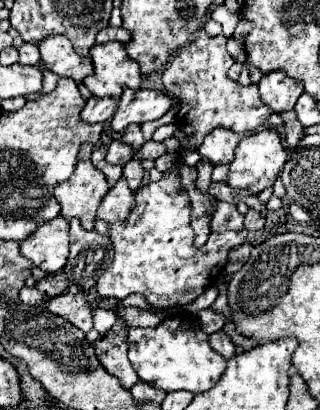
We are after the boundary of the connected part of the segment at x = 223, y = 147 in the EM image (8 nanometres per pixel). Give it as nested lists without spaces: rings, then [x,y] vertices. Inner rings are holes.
[[[216,128],[216,132],[210,132],[202,146],[198,148],[198,154],[208,158],[210,164],[218,166],[218,164],[230,164],[234,158],[234,150],[236,144],[242,140],[240,134],[236,132],[228,132],[224,128]]]

